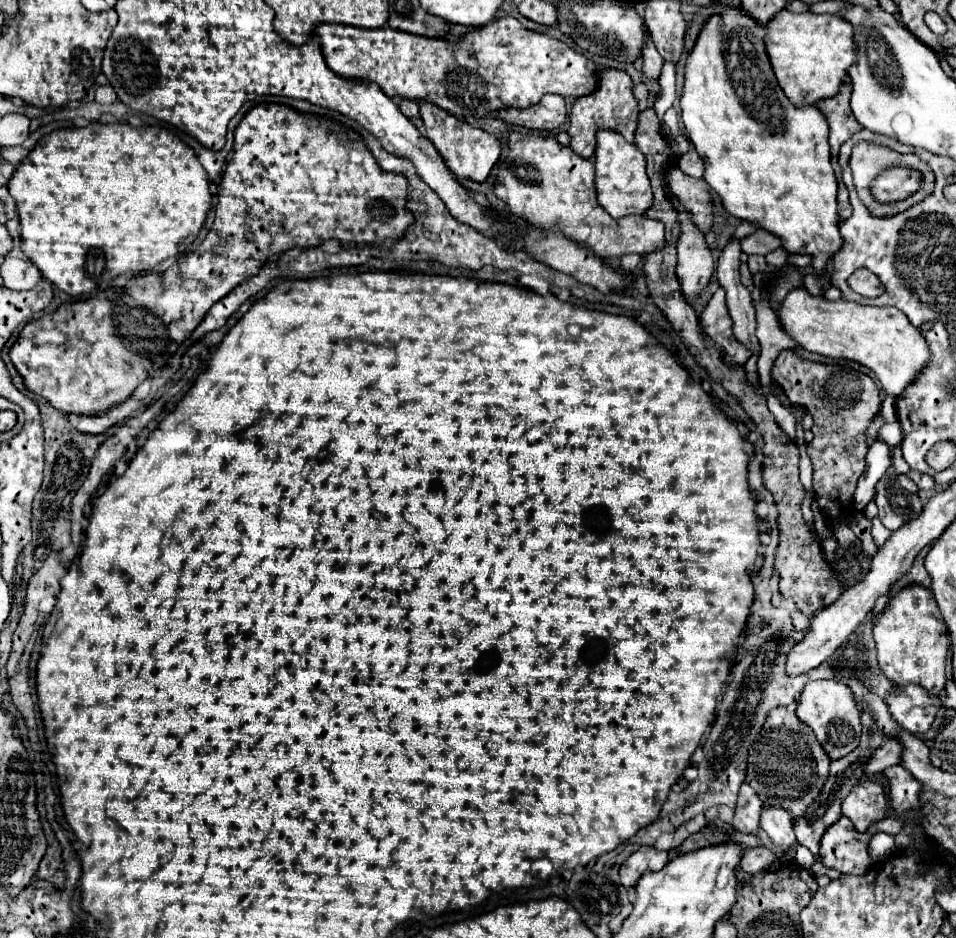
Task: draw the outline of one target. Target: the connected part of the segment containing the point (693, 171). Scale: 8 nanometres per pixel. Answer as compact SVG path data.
M694 149L680 157L678 167L691 177L703 178L704 162Z

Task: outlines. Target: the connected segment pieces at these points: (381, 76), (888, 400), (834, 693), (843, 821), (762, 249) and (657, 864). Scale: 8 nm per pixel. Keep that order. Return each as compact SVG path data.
M502 17L498 21L488 23L482 29L474 29L462 41L416 37L410 33L394 31L390 27L358 29L350 25L330 23L318 25L316 35L320 37L326 63L336 75L350 81L376 83L388 97L402 97L412 101L422 99L426 103L434 103L458 119L484 117L504 107L526 109L530 105L536 105L548 93L558 93L562 97L576 99L596 91L594 79L598 67L594 65L594 61L586 59L582 53L574 51L572 47L554 37L524 29L522 23L514 17Z
M886 397L882 399L882 415L886 423L894 423L896 421L896 405L894 405L896 397Z
M836 679L810 681L800 695L796 715L802 723L806 723L816 733L816 739L822 743L822 747L830 759L840 759L840 757L848 755L860 743L860 733L862 733L860 711L856 707L856 701L852 699L850 689Z
M840 817L834 825L828 827L828 831L824 833L822 841L820 841L820 853L818 859L822 861L824 867L836 869L840 873L846 875L864 875L868 873L868 869L872 867L872 857L868 853L868 843L872 836L877 832L885 832L893 836L900 833L903 829L903 823L895 817L886 817L882 821L878 821L866 833L856 833L852 827L852 821L846 817Z
M756 231L756 233L748 235L748 237L744 237L740 241L740 245L742 245L742 251L748 253L748 255L750 253L766 255L766 253L770 253L770 251L780 247L778 245L778 237L770 237L770 233L766 233L766 231Z
M640 847L620 867L620 881L624 887L632 887L646 871L660 871L668 863L668 853L654 847Z

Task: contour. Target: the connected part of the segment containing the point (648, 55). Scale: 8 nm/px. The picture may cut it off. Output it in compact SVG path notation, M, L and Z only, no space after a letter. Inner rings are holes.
M646 35L646 45L644 45L644 65L642 65L642 73L652 79L652 81L658 81L660 73L662 73L662 65L664 65L664 59L660 57L660 53L656 51L654 43L652 43L652 37Z

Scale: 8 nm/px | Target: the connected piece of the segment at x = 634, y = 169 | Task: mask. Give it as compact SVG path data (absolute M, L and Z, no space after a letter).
M602 129L598 131L598 147L594 155L596 163L596 189L598 189L598 203L614 217L626 215L644 215L652 207L652 189L646 175L646 159L636 149L636 145L628 143L620 133Z

